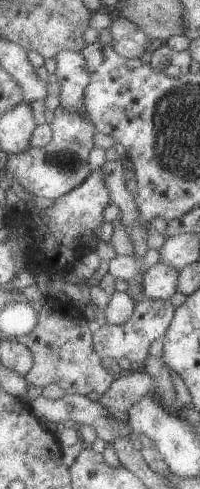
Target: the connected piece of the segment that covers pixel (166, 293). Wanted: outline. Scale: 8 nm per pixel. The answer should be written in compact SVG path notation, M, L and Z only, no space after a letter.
M160 262L145 275L147 297L155 300L170 300L180 289L182 271L172 264Z

